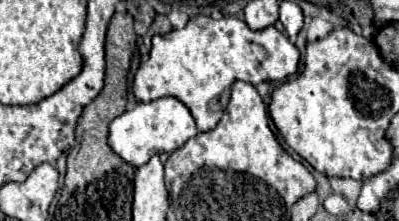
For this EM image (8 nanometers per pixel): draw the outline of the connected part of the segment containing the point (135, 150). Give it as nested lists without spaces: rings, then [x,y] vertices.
[[[165,96],[153,102],[139,102],[133,110],[127,110],[125,114],[117,116],[111,122],[109,128],[109,146],[129,164],[133,166],[143,166],[147,164],[147,160],[159,152],[175,152],[177,148],[181,148],[189,138],[197,136],[199,130],[195,126],[195,120],[189,112],[189,108],[181,102],[175,100],[173,96]]]

